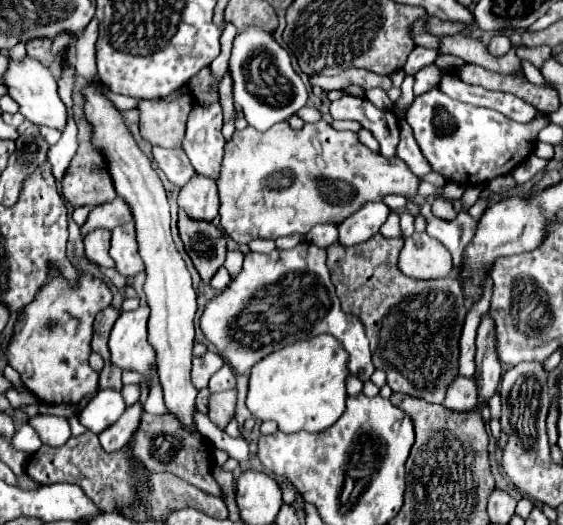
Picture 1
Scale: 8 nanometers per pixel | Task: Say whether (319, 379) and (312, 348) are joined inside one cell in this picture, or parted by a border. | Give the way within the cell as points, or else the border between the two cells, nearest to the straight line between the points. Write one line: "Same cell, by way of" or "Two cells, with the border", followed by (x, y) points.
Same cell, by way of (322, 365)

